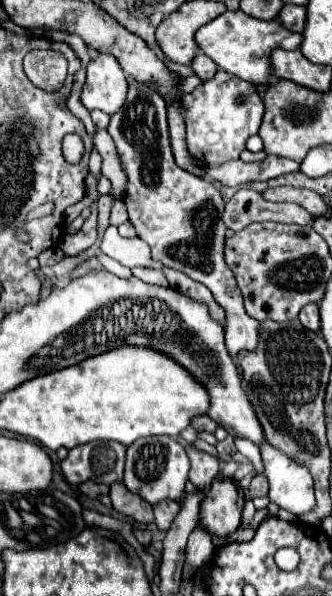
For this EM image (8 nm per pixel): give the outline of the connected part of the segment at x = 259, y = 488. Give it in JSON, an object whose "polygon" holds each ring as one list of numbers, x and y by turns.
{"polygon":[[255,475,251,485,249,485,249,493,251,497,265,497,269,491,269,485,267,485,267,477,265,475]]}

